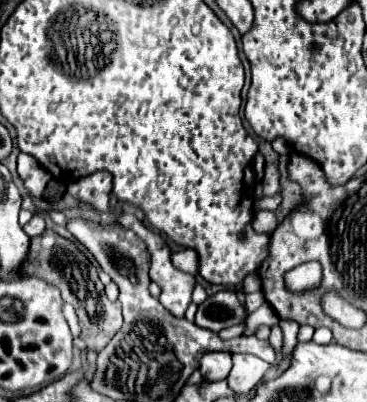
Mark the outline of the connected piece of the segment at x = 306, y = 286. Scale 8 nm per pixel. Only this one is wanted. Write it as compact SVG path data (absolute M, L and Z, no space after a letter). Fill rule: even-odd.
M305 262L288 271L285 274L286 288L293 292L307 292L307 290L315 290L321 284L321 264L319 262ZM298 267L298 271L296 268ZM292 276L292 279L287 279Z

